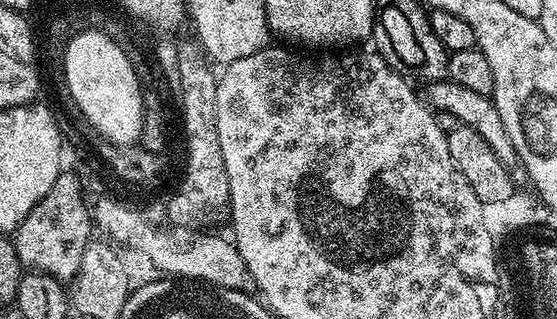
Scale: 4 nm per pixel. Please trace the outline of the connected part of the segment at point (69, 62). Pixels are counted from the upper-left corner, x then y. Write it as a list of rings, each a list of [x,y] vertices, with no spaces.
[[[89,28],[75,34],[61,56],[63,77],[76,107],[83,112],[82,120],[114,144],[136,144],[142,135],[143,92],[126,51],[102,29]]]

